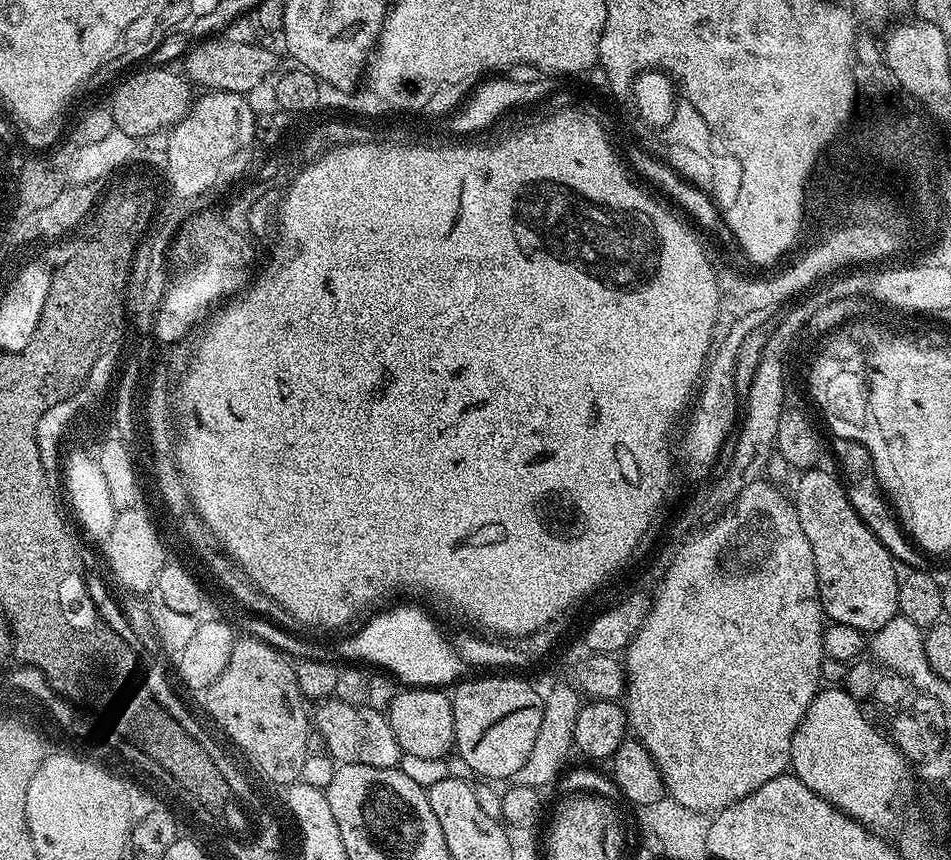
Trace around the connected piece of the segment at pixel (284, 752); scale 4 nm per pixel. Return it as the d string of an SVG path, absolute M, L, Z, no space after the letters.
M244 634L233 643L232 646L232 664L229 664L228 672L225 672L224 677L221 677L220 682L212 688L211 696L209 696L209 703L211 704L212 712L220 718L221 724L224 724L224 727L228 728L228 731L232 732L232 736L236 737L236 740L240 744L244 745L244 748L248 748L252 752L253 756L256 756L257 763L261 764L261 767L264 768L265 772L268 772L268 775L275 777L276 781L278 780L289 780L293 781L293 777L297 773L302 772L302 766L305 765L306 760L309 756L307 750L307 736L310 731L310 712L308 712L304 707L306 707L306 701L304 696L298 690L298 678L296 677L296 664L287 656L286 653L278 651L274 646L270 646L266 642L262 642L258 638Z

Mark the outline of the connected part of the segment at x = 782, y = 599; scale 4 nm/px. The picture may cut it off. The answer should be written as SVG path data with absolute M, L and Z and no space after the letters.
M760 479L753 484L747 485L741 494L735 500L734 506L729 507L724 513L725 516L721 520L716 520L712 524L712 529L708 532L708 540L700 540L700 538L691 539L691 547L685 548L684 552L680 553L679 560L676 560L675 568L672 568L671 575L668 576L666 585L664 586L664 595L660 596L656 611L653 612L651 618L644 620L643 626L638 630L638 634L632 640L631 644L626 649L626 669L627 669L627 691L626 691L626 711L628 713L628 726L631 735L639 740L650 754L650 758L654 758L654 762L658 766L660 776L664 780L664 787L667 795L671 799L676 800L682 806L686 806L695 812L707 813L708 808L711 810L719 810L721 808L729 808L734 802L738 802L742 798L746 798L750 794L754 794L754 790L758 790L758 786L766 786L766 782L770 782L774 778L785 775L789 771L792 762L792 739L798 730L798 726L802 722L802 718L806 714L806 710L810 706L810 702L816 696L817 692L822 687L820 678L820 661L825 659L823 652L823 636L826 627L826 617L824 607L820 605L820 583L816 577L816 567L814 566L814 550L810 550L810 542L806 542L806 534L802 534L802 522L798 522L798 514L796 513L795 503L791 499L788 500L775 488L772 484L767 484L767 479Z

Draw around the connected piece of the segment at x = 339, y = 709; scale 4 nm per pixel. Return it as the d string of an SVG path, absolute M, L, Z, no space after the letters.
M335 698L317 703L315 708L314 728L321 732L327 755L337 765L361 764L379 768L394 768L399 765L402 755L400 743L398 738L394 738L394 730L388 725L385 713L376 712L365 705L350 705Z

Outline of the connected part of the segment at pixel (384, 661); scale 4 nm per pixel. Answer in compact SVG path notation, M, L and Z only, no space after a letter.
M398 606L370 619L358 632L336 646L337 653L354 664L378 666L395 679L413 687L440 688L452 684L458 664L446 648L447 635L416 606Z

